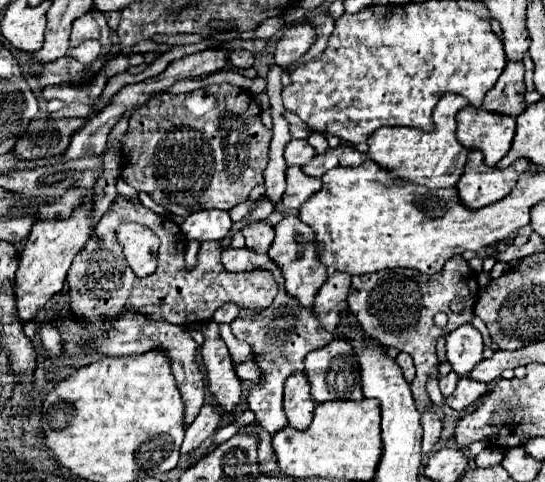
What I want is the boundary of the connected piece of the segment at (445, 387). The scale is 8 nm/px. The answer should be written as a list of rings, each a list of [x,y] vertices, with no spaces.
[[[451,370],[447,376],[441,376],[441,378],[439,378],[439,388],[441,388],[441,394],[443,394],[445,398],[455,390],[457,380],[459,380],[459,376],[457,376],[453,370]]]

